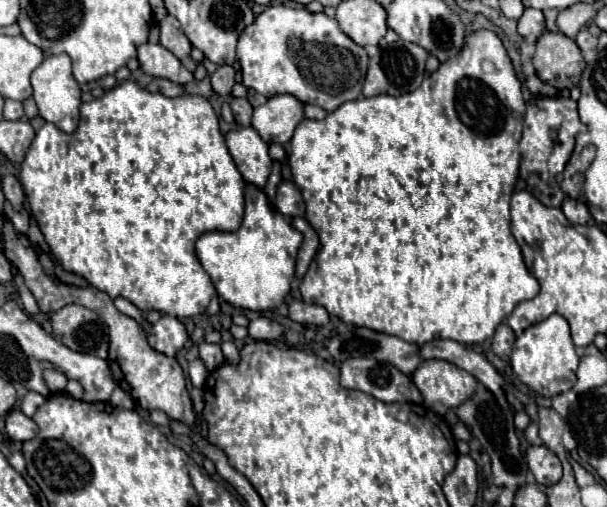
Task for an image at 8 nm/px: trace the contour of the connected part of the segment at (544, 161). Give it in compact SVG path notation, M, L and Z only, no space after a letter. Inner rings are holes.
M535 97L527 103L527 113L523 119L523 135L519 141L521 149L521 179L527 183L527 191L537 197L547 207L561 207L565 193L557 185L557 175L565 169L573 147L575 135L581 131L581 121L577 115L577 103L563 97Z

